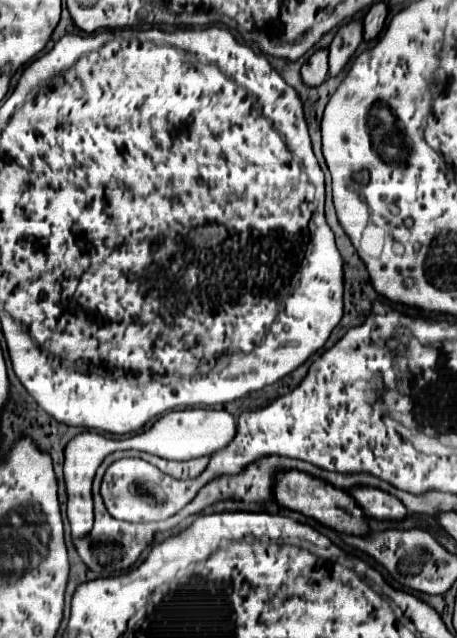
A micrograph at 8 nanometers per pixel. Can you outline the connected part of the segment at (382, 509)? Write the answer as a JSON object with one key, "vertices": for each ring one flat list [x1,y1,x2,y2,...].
{"vertices":[[363,486,363,490,351,490,351,496,363,506,363,510,377,520,403,520,407,518,405,506,391,494,383,490,371,490]]}

